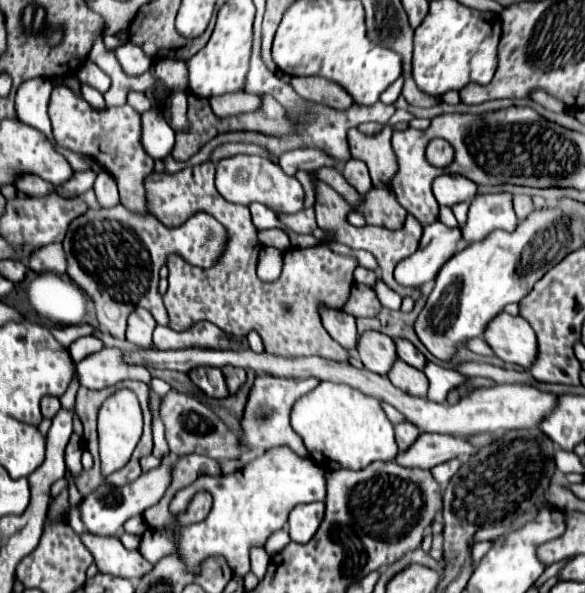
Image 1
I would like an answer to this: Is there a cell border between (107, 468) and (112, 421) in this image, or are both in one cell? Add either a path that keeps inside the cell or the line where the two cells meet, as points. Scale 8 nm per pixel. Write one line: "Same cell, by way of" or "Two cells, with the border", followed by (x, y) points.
Same cell, by way of (111, 445)

